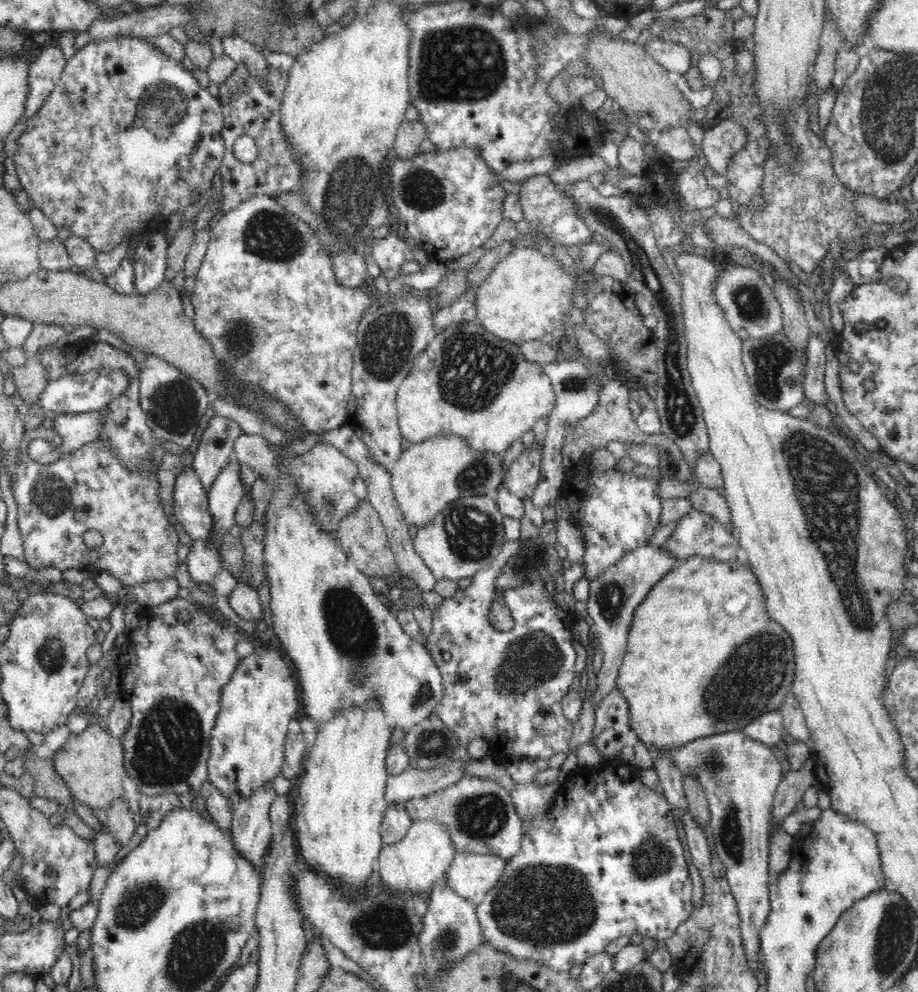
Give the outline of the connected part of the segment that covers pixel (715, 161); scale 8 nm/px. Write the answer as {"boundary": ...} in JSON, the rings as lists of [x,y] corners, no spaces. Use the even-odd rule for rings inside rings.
{"boundary":[[[722,121],[714,128],[705,129],[702,163],[708,164],[718,175],[724,175],[732,157],[746,144],[746,129],[738,121]]]}

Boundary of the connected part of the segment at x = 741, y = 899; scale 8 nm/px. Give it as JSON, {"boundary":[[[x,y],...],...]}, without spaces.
{"boundary":[[[743,730],[722,732],[688,742],[680,747],[668,749],[666,755],[673,760],[682,771],[682,777],[692,775],[704,787],[710,811],[710,828],[714,837],[714,848],[717,856],[726,867],[725,881],[729,883],[731,892],[736,899],[741,918],[740,928],[743,947],[748,958],[748,965],[754,975],[760,976],[760,930],[764,928],[770,914],[770,883],[768,860],[770,838],[771,810],[778,785],[783,781],[784,774],[780,762],[769,746],[748,738]]]}

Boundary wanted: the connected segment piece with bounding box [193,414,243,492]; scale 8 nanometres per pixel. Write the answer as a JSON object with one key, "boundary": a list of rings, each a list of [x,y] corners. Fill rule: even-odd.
{"boundary":[[[217,414],[210,418],[193,455],[193,468],[207,492],[218,473],[234,457],[234,440],[242,433],[242,427],[235,420]]]}

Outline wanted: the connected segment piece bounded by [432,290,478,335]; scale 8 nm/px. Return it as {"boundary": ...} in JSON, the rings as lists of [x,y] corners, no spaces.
{"boundary":[[[470,290],[468,294],[460,295],[454,303],[437,310],[432,316],[432,327],[436,335],[448,328],[451,324],[460,324],[466,321],[476,321],[478,307],[476,307],[477,290]]]}

